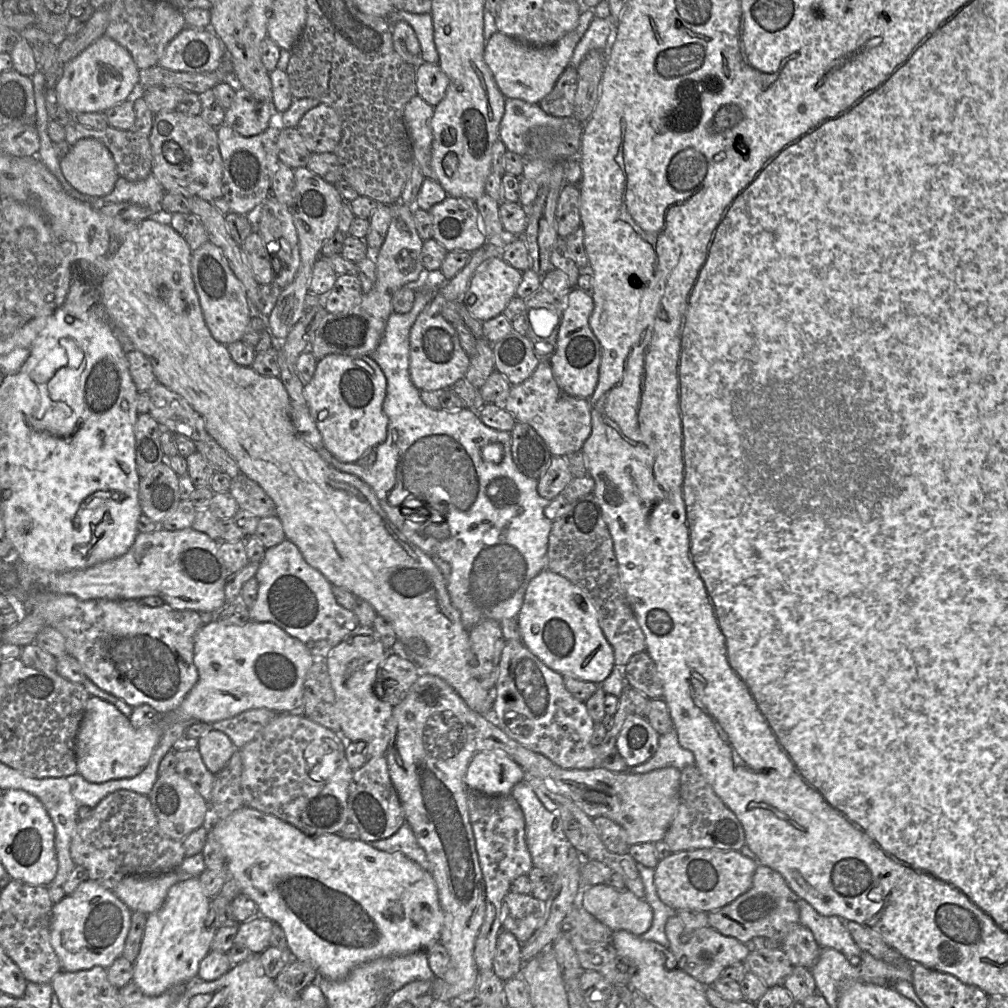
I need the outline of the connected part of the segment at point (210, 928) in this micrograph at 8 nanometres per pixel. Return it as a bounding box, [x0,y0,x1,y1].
[132,877,216,996]

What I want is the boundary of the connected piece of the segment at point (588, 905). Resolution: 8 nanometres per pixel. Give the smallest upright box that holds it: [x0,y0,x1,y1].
[578,884,652,936]

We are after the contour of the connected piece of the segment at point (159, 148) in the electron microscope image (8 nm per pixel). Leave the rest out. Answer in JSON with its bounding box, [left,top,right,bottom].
[148,111,223,202]

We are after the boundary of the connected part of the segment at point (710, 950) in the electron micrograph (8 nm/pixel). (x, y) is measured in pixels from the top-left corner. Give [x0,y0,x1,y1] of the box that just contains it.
[665,914,749,986]

